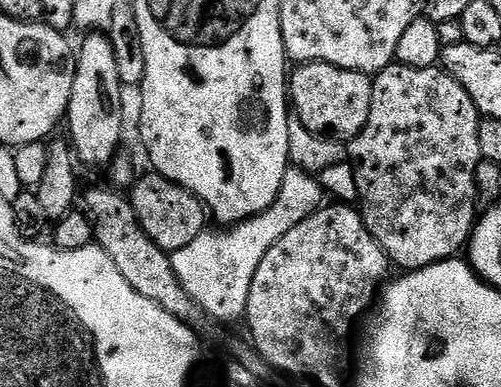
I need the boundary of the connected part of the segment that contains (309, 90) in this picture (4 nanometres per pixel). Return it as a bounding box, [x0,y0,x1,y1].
[288,61,373,143]

